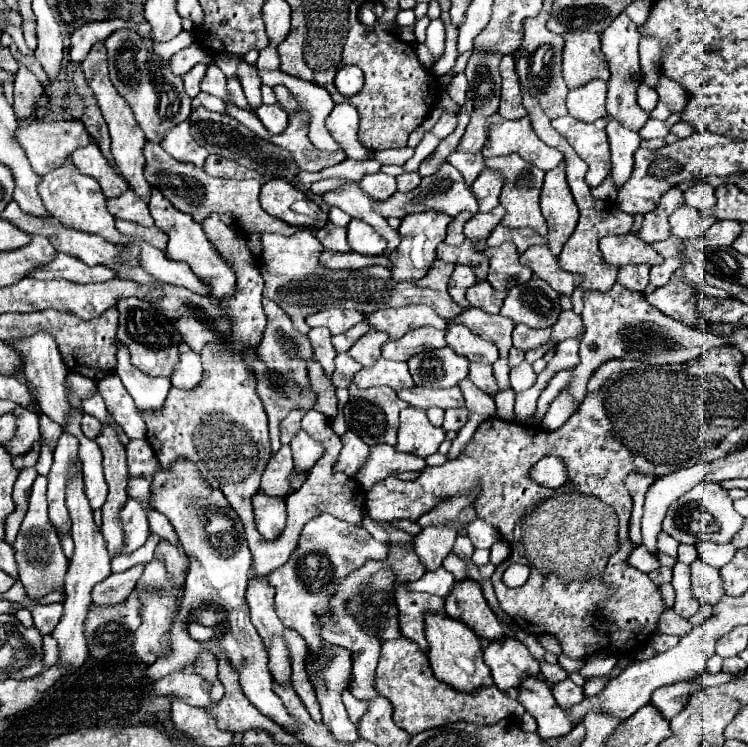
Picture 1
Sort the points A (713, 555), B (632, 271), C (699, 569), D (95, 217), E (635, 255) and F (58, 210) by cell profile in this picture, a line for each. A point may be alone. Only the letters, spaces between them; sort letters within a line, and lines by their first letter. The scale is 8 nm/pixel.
A
B
C
D F
E

